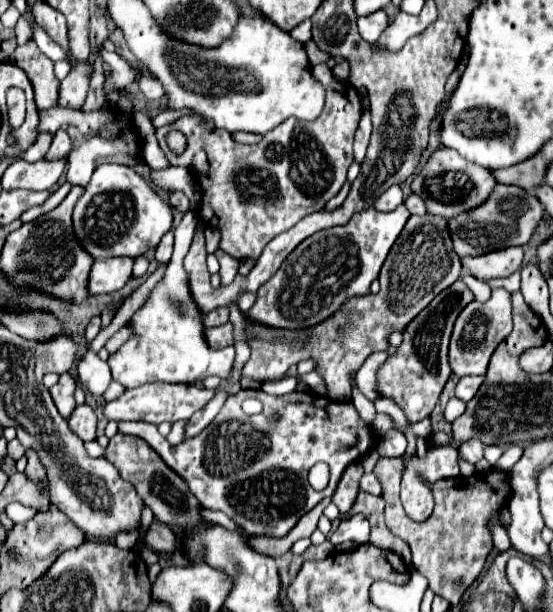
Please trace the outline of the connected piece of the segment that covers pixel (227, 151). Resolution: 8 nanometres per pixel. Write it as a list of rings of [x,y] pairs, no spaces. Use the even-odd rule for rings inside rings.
[[[326,63],[311,66],[311,71],[328,92],[320,118],[314,122],[288,118],[258,144],[238,144],[232,140],[230,132],[220,128],[208,130],[202,118],[196,116],[182,116],[156,130],[166,160],[172,166],[186,166],[194,172],[218,218],[220,248],[238,260],[258,260],[264,246],[274,236],[290,230],[304,216],[324,208],[346,182],[348,166],[354,160],[352,140],[362,116],[360,94],[356,88],[346,86],[350,82],[332,78],[332,70]],[[170,130],[182,130],[188,138],[188,148],[182,156],[174,156],[168,150],[164,136]]]

